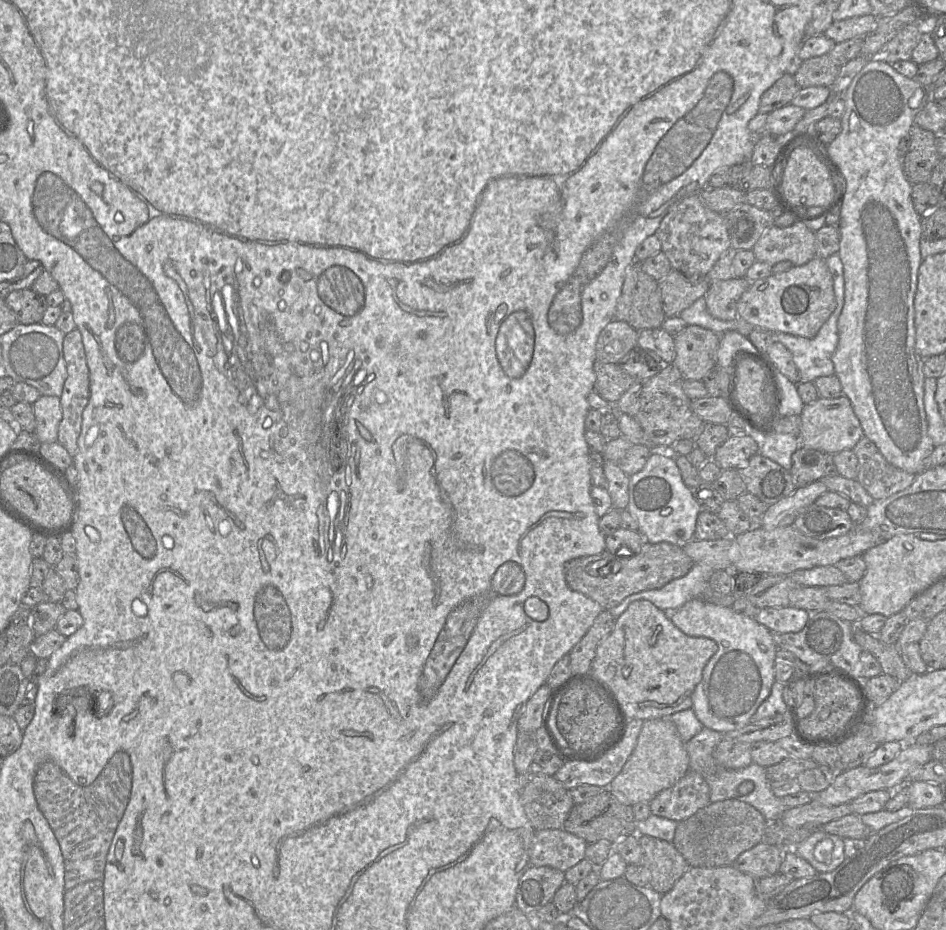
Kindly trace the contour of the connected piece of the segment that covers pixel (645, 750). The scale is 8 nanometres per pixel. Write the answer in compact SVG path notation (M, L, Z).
M667 718L644 721L636 746L608 789L622 803L633 806L650 802L658 793L676 784L689 771L685 742L674 723Z

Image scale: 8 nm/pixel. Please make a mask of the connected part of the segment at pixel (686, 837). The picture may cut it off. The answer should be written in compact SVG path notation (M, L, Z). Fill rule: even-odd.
M737 799L711 802L694 815L677 823L673 846L690 867L729 866L737 857L763 841L767 820L751 805Z

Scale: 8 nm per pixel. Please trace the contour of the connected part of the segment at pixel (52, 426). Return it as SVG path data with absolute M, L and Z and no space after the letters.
M41 395L33 404L35 435L40 443L58 442L58 428L62 419L59 397Z

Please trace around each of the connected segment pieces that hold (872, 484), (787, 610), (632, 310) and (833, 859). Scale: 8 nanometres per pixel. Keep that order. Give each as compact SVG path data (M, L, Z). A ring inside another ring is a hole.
M864 435L853 452L858 459L856 480L874 500L888 498L908 488L916 478L915 474L888 463L876 445Z
M794 607L763 608L754 620L765 626L770 632L797 633L807 623L809 613Z
M634 261L626 269L621 295L615 307L614 319L625 321L639 332L660 328L666 318L658 281L643 271L641 262Z
M817 830L798 844L794 851L811 864L818 873L831 872L845 859L844 840Z

